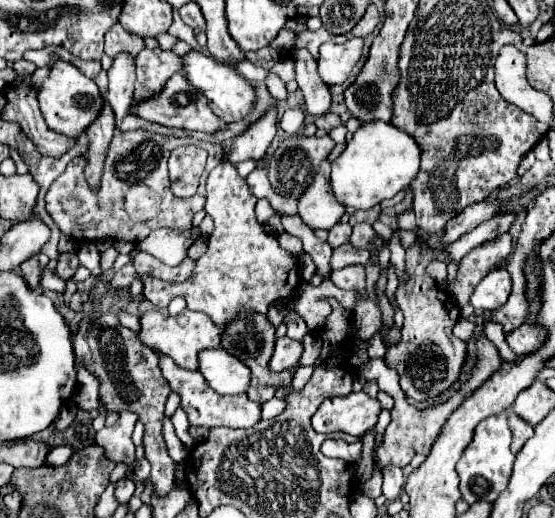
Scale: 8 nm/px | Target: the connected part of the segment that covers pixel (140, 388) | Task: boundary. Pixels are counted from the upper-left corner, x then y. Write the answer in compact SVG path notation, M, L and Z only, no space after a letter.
M101 314L97 318L89 318L85 322L81 322L81 330L79 334L75 334L73 338L73 348L75 348L75 356L77 362L83 364L91 374L95 374L101 382L99 386L99 396L101 402L107 410L129 410L135 412L139 416L139 420L145 426L145 438L143 438L143 446L145 446L145 458L151 464L151 482L153 482L153 490L151 494L155 496L167 496L173 488L173 468L175 462L169 458L163 436L161 436L161 420L163 420L163 404L167 394L171 392L167 380L161 376L159 370L159 360L157 356L151 352L151 348L147 348L139 336L135 332L131 332L129 328L121 326L119 318L115 314Z

